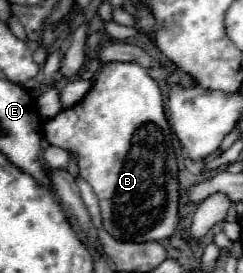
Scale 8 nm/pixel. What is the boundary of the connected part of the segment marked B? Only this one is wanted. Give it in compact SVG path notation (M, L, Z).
M108 63L80 103L44 123L44 137L50 145L76 153L80 177L84 177L98 195L102 225L116 241L146 243L170 239L176 233L180 199L178 163L172 151L172 133L164 115L162 91L144 67L138 63Z

